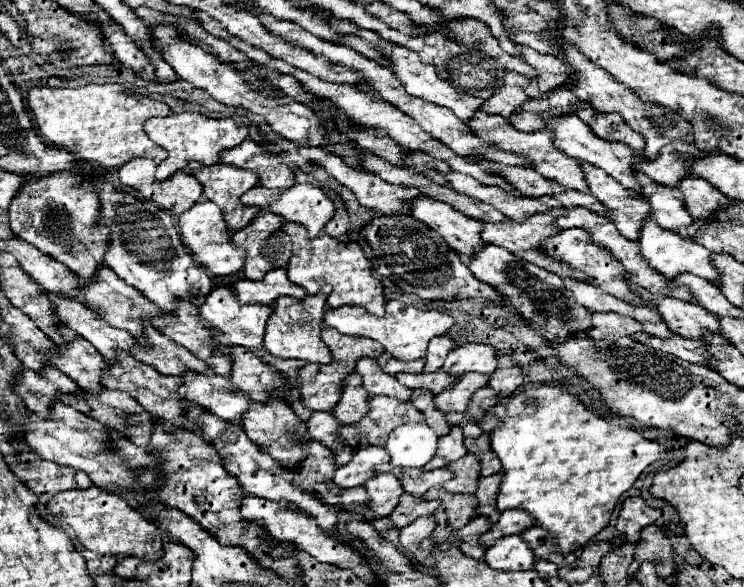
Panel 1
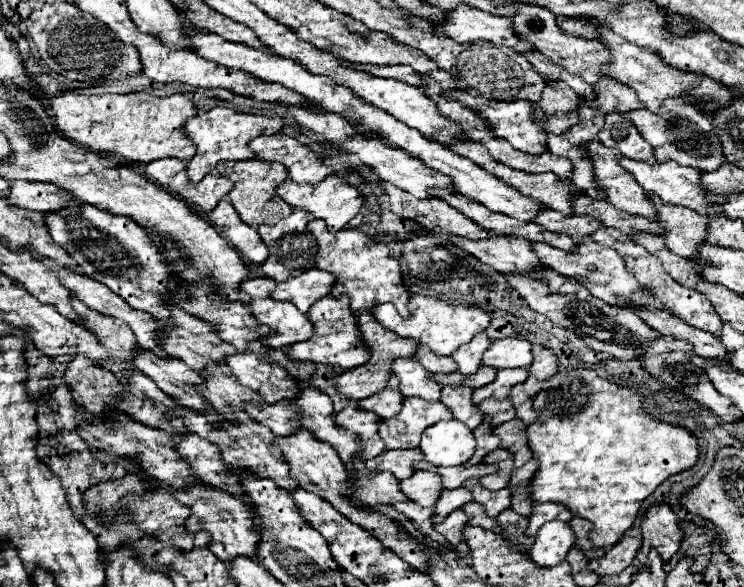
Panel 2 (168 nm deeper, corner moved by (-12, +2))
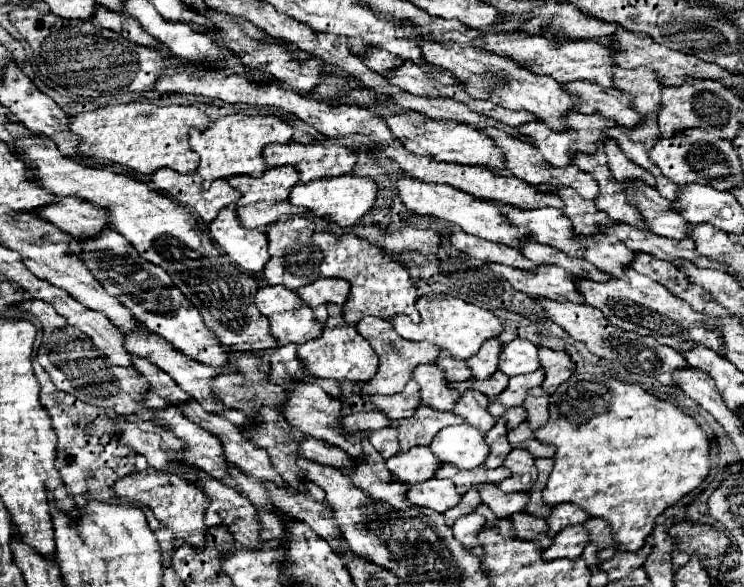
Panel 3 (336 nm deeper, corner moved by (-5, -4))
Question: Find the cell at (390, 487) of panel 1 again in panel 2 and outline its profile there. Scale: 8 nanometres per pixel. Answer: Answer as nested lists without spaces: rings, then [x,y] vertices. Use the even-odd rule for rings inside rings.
[[[418,470],[412,474],[412,478],[402,480],[402,492],[416,504],[420,506],[434,506],[436,500],[440,498],[440,492],[444,490],[442,480],[434,472],[422,472]]]

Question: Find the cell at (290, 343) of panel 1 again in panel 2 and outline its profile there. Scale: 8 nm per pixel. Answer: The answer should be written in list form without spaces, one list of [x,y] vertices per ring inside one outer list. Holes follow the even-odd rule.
[[[332,296],[320,298],[308,312],[308,318],[312,320],[316,332],[310,340],[292,344],[292,348],[288,350],[288,356],[292,360],[330,364],[330,366],[340,366],[344,370],[358,368],[370,360],[368,346],[364,346],[364,342],[360,342],[362,336],[358,330],[358,320],[354,318],[352,312],[348,312],[348,296],[340,296],[340,300],[332,298]]]

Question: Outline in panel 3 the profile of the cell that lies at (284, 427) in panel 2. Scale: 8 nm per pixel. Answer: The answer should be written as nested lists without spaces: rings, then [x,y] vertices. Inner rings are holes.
[[[305,438],[301,442],[301,456],[313,462],[319,462],[319,464],[335,466],[335,468],[353,466],[353,460],[349,460],[349,456],[341,448],[327,444],[325,440],[317,440],[317,438]]]

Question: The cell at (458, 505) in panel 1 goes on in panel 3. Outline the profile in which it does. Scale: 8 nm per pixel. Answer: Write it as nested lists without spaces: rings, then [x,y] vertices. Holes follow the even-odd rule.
[[[479,484],[477,492],[481,496],[481,502],[487,504],[499,518],[507,518],[515,512],[521,512],[529,500],[525,492],[505,494],[495,484]]]

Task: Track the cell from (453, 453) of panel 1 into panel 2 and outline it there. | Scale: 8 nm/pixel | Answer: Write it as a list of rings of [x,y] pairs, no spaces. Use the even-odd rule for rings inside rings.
[[[486,416],[484,422],[474,430],[474,436],[476,436],[476,444],[478,444],[478,446],[476,446],[476,454],[470,458],[468,464],[480,464],[490,452],[494,452],[496,448],[502,446],[500,438],[494,436],[494,432],[492,432],[492,424],[490,424],[490,418],[488,418],[488,416]]]

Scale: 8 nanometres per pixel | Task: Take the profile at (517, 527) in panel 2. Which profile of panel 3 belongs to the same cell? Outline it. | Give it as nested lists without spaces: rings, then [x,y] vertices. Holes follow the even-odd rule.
[[[519,512],[519,514],[513,514],[513,516],[509,518],[509,522],[513,524],[517,538],[537,542],[537,544],[541,544],[543,548],[551,544],[551,538],[547,536],[547,522],[545,522],[545,520],[533,518],[533,516],[525,514],[525,512]]]

